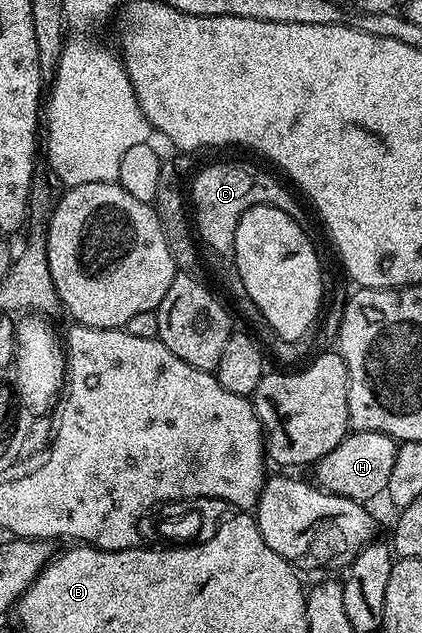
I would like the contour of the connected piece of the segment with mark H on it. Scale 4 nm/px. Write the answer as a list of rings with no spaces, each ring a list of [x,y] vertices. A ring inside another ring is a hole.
[[[357,430],[349,432],[334,448],[315,463],[315,481],[330,494],[337,494],[343,498],[352,498],[361,504],[371,503],[371,498],[383,495],[388,489],[390,471],[394,468],[396,459],[397,439],[391,434],[382,432],[366,432]]]

